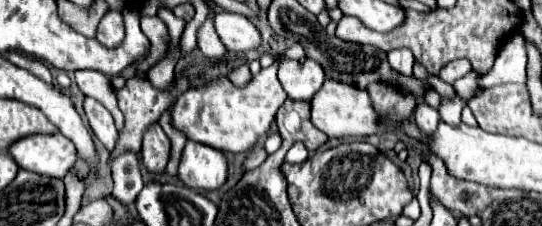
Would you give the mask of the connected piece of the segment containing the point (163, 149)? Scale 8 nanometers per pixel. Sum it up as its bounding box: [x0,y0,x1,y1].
[142,122,172,172]

